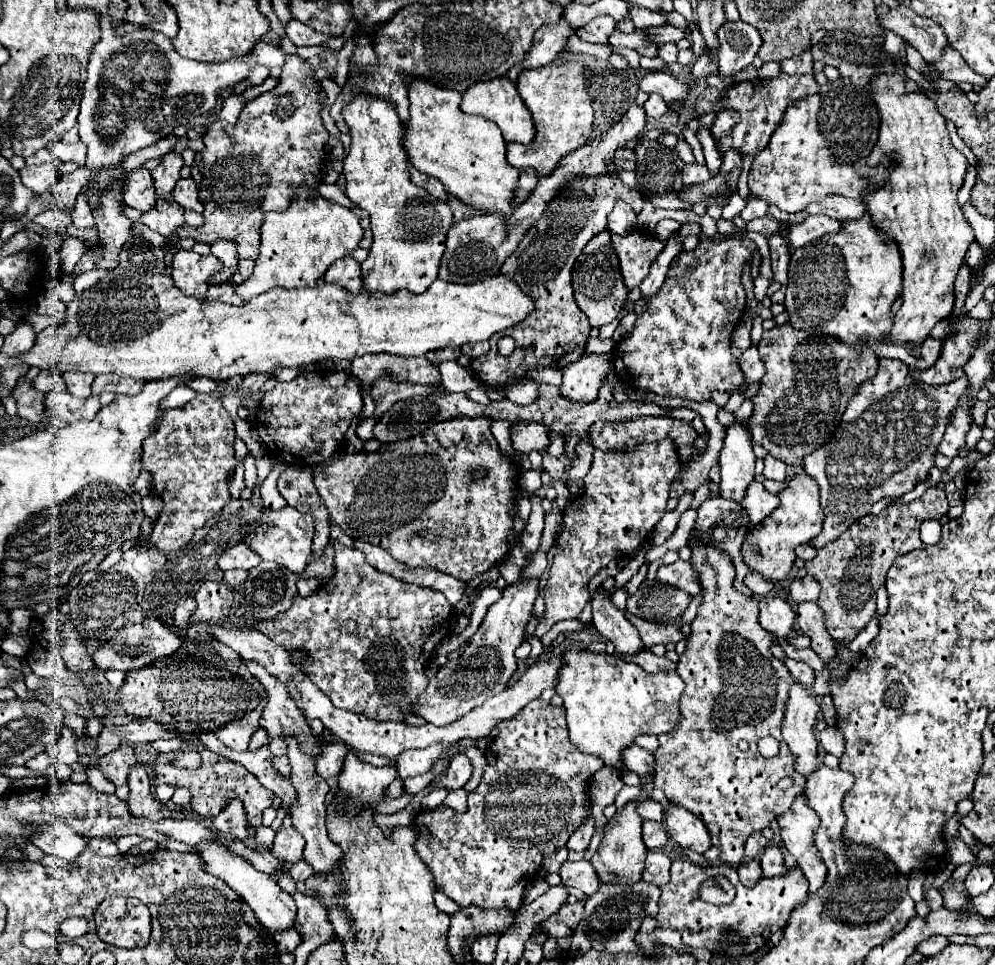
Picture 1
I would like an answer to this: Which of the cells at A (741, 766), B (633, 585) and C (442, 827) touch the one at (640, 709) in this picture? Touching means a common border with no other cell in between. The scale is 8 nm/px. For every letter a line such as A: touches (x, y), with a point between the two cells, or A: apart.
A: touches (678, 703)
B: apart
C: touches (574, 744)

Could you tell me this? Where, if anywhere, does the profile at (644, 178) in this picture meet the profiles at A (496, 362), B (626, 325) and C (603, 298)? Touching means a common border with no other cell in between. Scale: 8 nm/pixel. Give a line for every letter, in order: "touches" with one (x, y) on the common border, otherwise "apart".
A: touches (640, 194)
B: apart
C: apart

